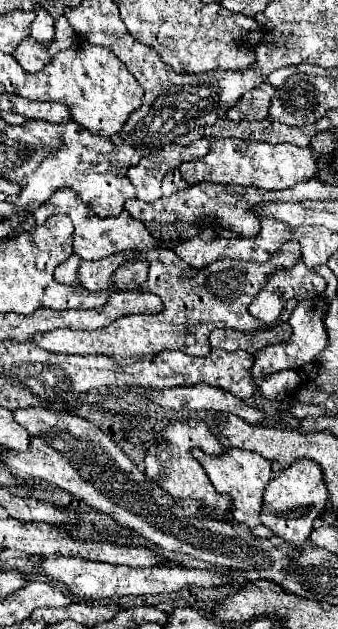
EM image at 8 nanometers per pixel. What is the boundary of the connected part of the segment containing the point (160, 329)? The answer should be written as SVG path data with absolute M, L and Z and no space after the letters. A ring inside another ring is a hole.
M287 241L279 253L275 253L265 265L255 265L247 261L235 259L221 259L201 271L195 271L179 259L171 249L155 249L147 253L137 251L123 251L105 257L103 261L81 261L79 265L79 279L83 287L93 291L107 291L117 287L113 275L115 271L125 265L129 259L145 259L149 263L147 281L137 291L149 291L161 297L163 311L161 313L145 313L145 315L131 315L119 317L111 325L95 331L67 331L55 329L49 333L39 333L33 341L51 351L51 353L67 353L67 355L107 355L119 359L135 359L145 355L159 355L165 349L179 349L187 355L205 357L211 349L209 333L213 329L237 329L237 331L257 331L265 329L267 325L253 319L247 311L247 305L259 293L261 285L265 283L267 275L275 269L291 267L297 259L301 259L301 249L297 241Z

